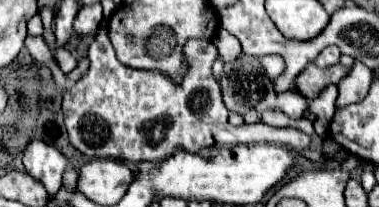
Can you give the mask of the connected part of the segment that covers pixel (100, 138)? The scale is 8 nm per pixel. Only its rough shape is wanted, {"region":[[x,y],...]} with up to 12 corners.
{"region":[[107,29],[63,95],[87,157],[163,159],[223,143],[307,151],[261,121],[231,125],[219,57],[191,39],[175,87],[119,63]]}

